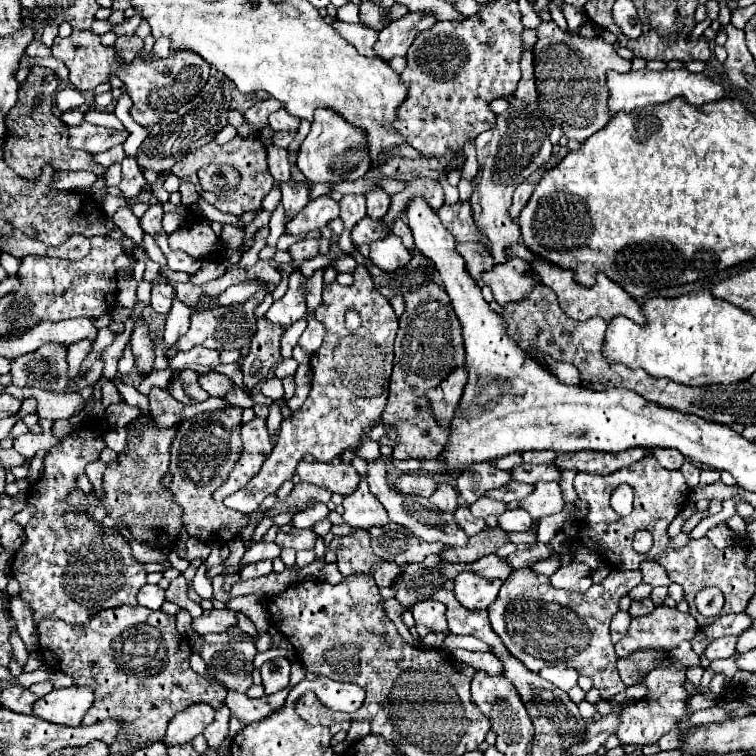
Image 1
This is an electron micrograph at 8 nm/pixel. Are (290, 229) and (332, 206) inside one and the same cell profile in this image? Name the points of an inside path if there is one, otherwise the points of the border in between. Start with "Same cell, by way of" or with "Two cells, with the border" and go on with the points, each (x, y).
Same cell, by way of (323, 216)

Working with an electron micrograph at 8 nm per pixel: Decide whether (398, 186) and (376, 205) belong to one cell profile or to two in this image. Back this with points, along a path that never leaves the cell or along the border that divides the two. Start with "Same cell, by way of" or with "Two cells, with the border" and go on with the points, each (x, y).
Two cells, with the border (374, 187), (384, 189), (384, 191), (386, 191), (386, 193), (388, 193), (388, 195), (390, 195), (391, 197)

